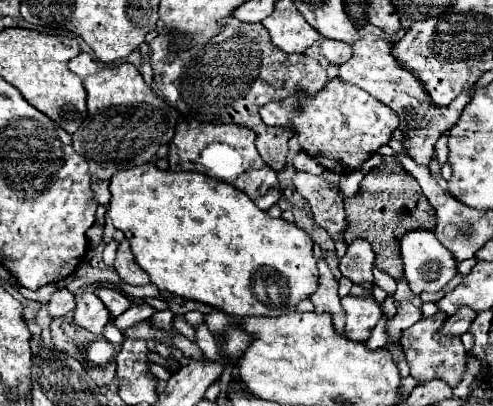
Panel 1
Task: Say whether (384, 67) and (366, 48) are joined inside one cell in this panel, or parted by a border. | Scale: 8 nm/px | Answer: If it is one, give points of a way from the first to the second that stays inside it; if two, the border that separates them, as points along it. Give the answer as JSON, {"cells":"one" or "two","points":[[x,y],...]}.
{"cells":"one","points":[[376,56]]}

